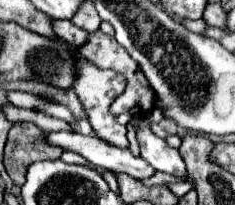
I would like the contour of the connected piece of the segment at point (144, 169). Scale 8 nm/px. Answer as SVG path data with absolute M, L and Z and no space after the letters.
M51 132L45 136L45 142L51 146L59 146L63 150L71 150L81 154L87 162L91 162L93 168L103 168L111 170L115 174L129 174L137 180L149 178L155 170L143 160L135 158L129 150L125 148L115 148L97 136L85 136L79 132Z

